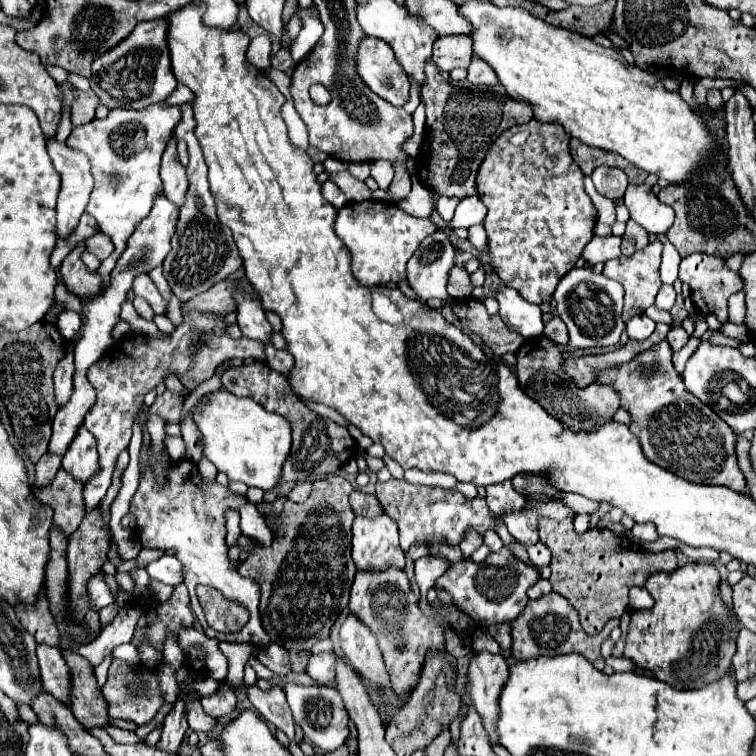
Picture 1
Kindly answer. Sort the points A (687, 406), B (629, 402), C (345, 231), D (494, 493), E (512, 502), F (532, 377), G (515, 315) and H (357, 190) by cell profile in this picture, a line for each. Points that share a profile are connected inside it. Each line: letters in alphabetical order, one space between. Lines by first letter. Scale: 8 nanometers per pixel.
A B
C
D E
F
G
H

